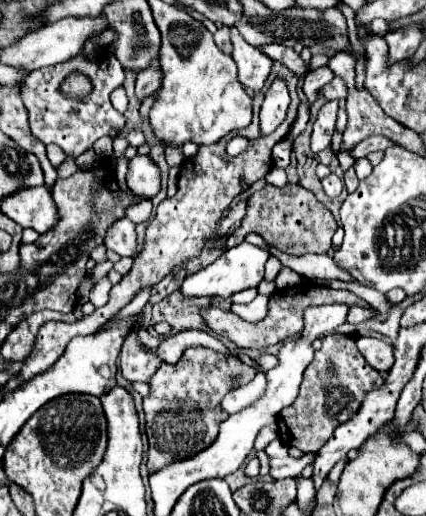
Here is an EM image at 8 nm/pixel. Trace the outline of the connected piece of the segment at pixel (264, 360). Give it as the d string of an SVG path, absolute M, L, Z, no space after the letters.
M263 353L255 361L257 361L257 373L267 373L269 369L273 369L277 365L277 357L271 353Z

